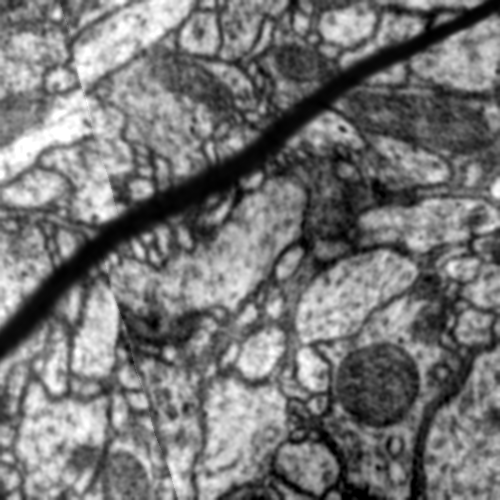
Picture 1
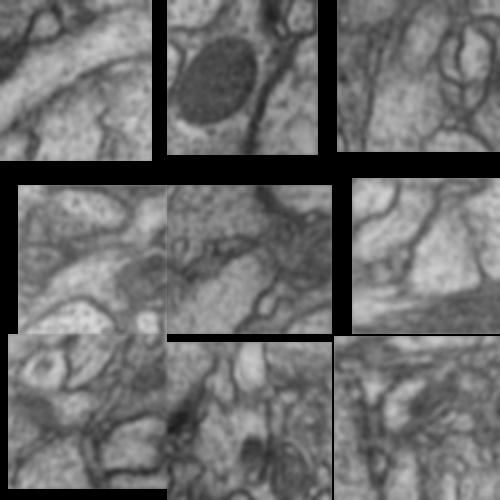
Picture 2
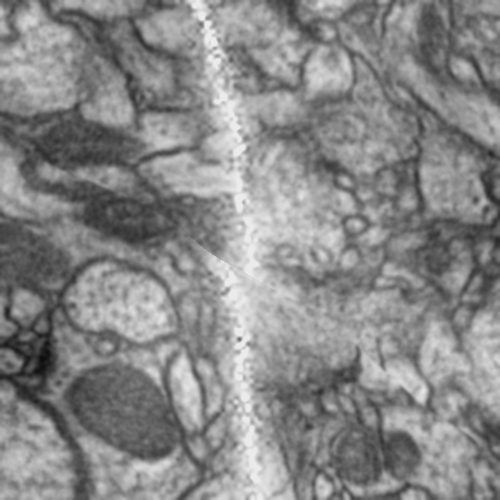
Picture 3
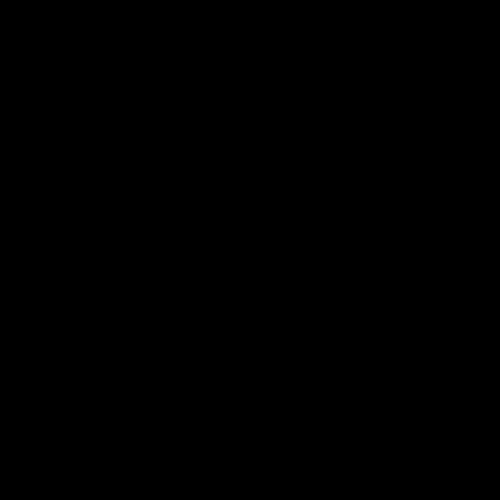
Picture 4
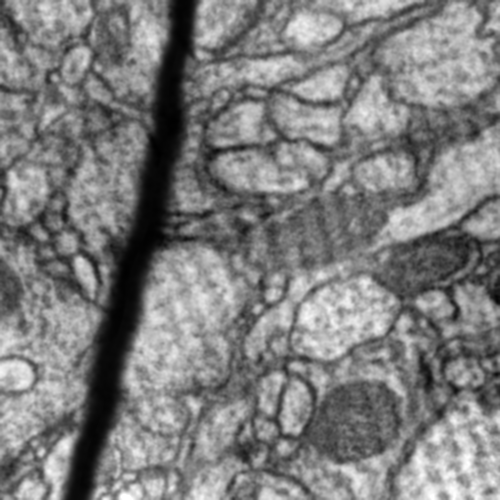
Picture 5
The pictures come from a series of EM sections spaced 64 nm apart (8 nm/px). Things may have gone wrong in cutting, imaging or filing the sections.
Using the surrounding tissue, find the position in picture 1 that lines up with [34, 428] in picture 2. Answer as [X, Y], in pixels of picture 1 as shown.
[213, 107]

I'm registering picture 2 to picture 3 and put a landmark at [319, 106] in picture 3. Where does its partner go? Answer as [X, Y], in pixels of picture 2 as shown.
[42, 408]

